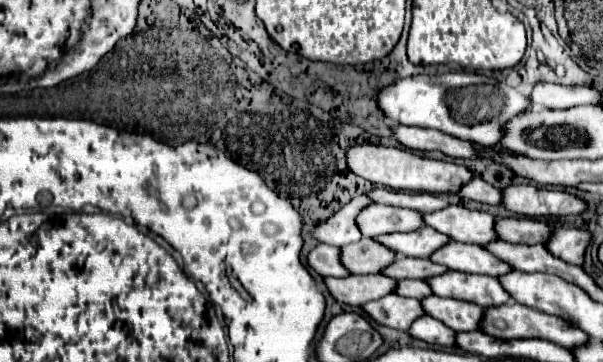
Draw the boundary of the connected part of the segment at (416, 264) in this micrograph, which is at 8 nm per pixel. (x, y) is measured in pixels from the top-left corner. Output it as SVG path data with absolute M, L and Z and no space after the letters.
M398 256L392 266L382 270L382 274L394 278L394 280L404 280L404 278L418 278L418 280L428 280L432 276L448 272L446 266L424 260L424 258L410 258L410 256Z

